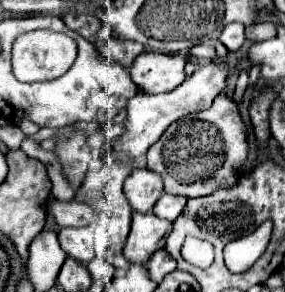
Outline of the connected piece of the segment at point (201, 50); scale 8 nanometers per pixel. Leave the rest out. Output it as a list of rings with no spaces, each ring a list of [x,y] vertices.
[[[201,43],[200,45],[195,45],[190,49],[190,54],[197,58],[205,58],[214,60],[217,55],[213,46],[207,45],[206,43]]]

